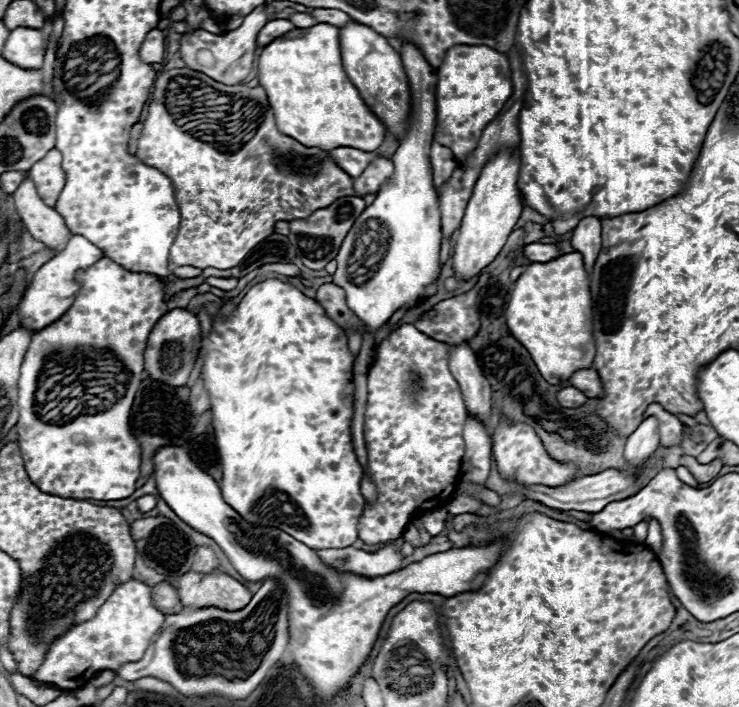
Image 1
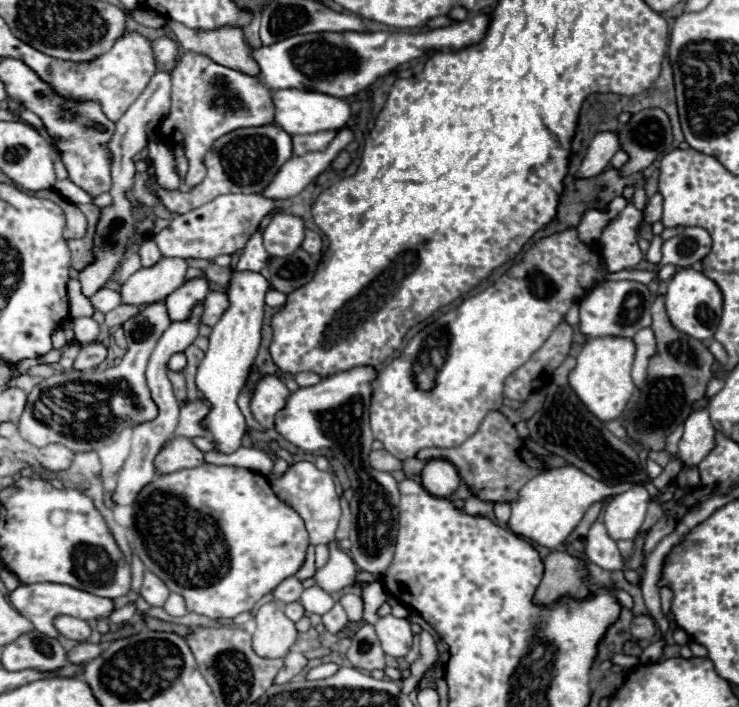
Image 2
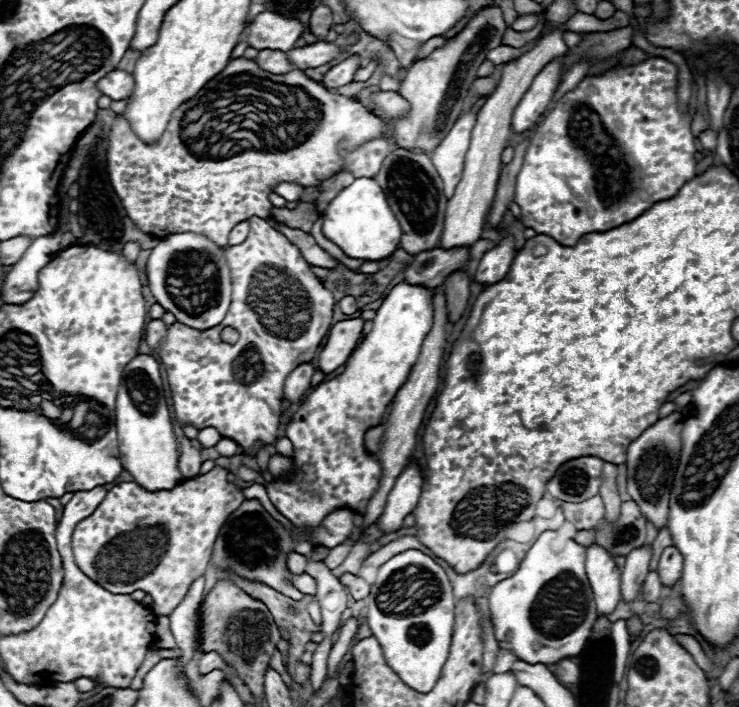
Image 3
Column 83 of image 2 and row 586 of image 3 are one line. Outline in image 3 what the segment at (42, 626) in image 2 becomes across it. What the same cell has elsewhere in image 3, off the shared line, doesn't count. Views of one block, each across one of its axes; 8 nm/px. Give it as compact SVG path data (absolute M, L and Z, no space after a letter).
M600 546L586 548L586 574L596 596L596 610L608 616L620 602L620 570L614 558Z

